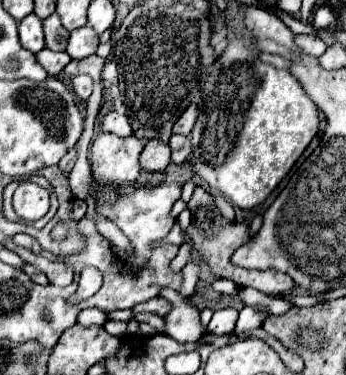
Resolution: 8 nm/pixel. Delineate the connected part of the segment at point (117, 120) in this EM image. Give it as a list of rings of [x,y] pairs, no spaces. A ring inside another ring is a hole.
[[[110,111],[104,121],[102,121],[102,129],[106,133],[114,133],[118,137],[130,137],[132,135],[132,127],[128,123],[128,117],[124,113],[118,111]]]

